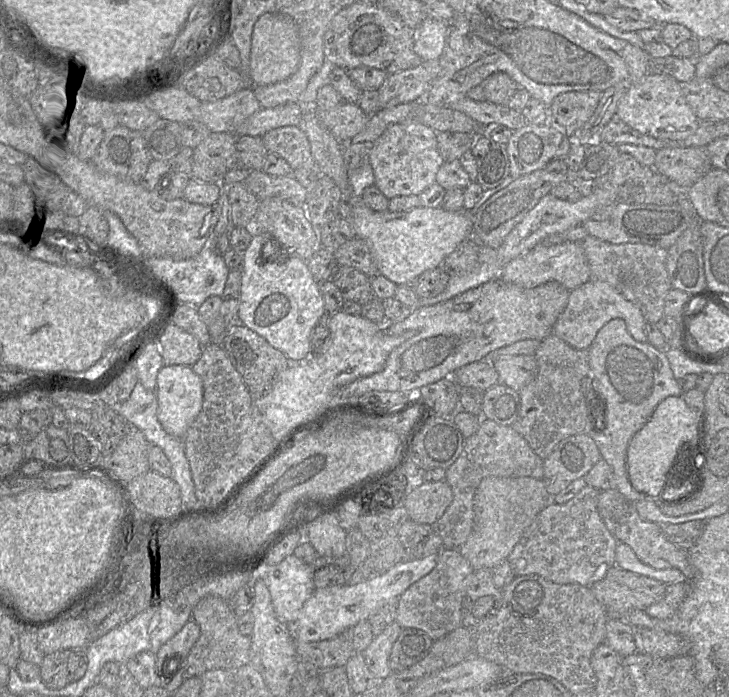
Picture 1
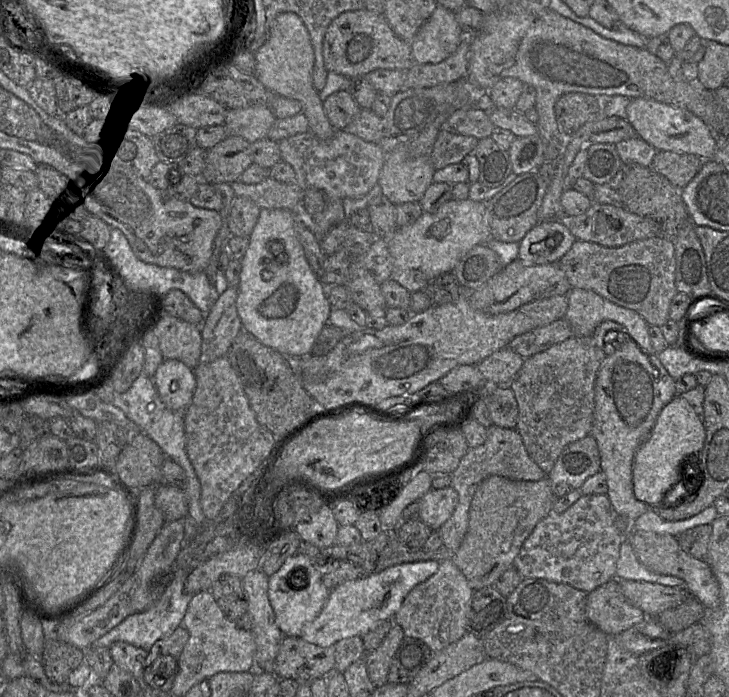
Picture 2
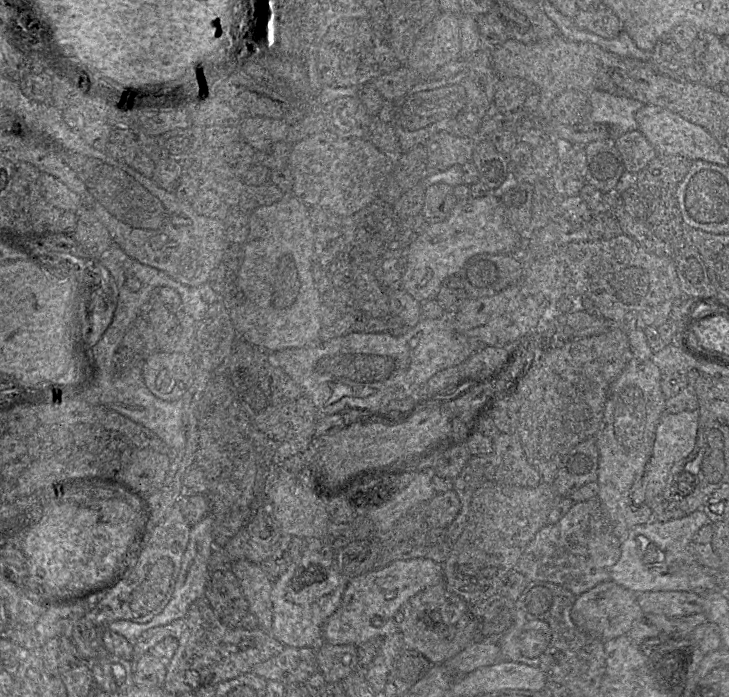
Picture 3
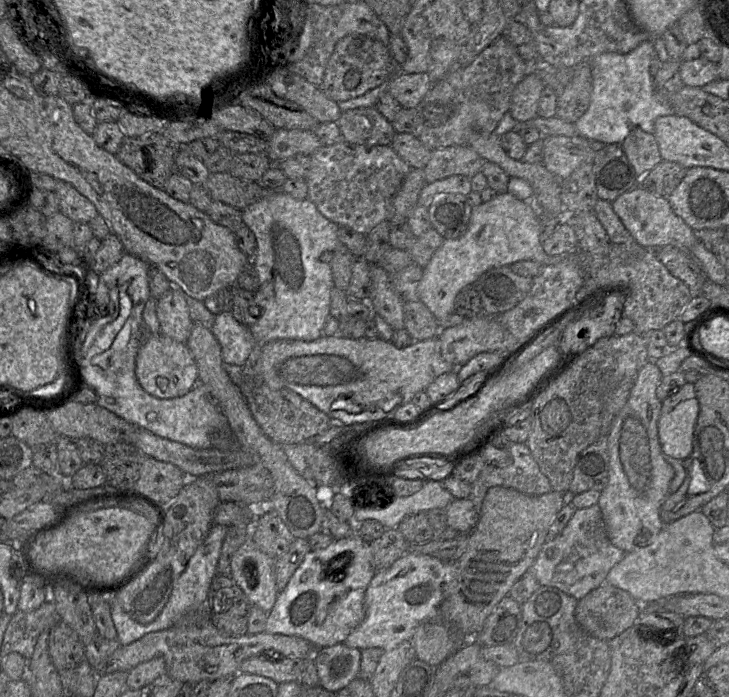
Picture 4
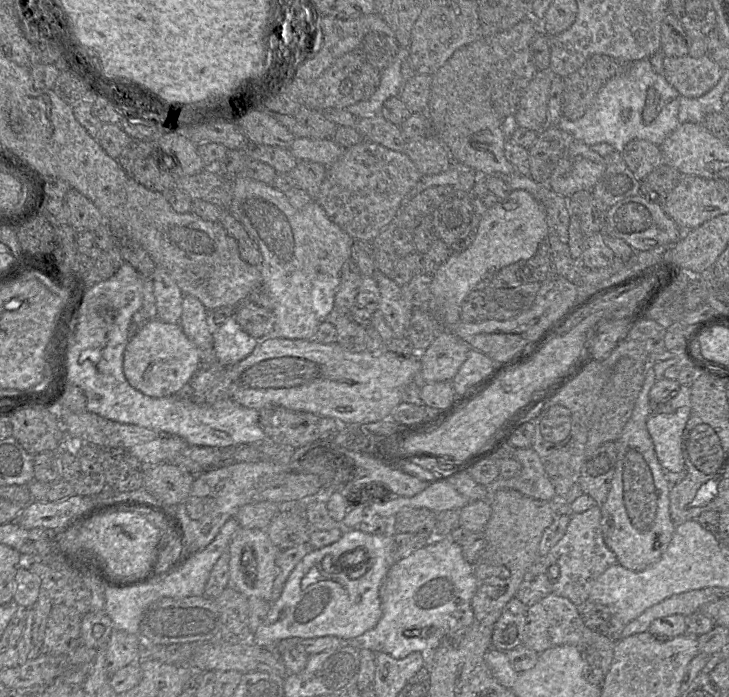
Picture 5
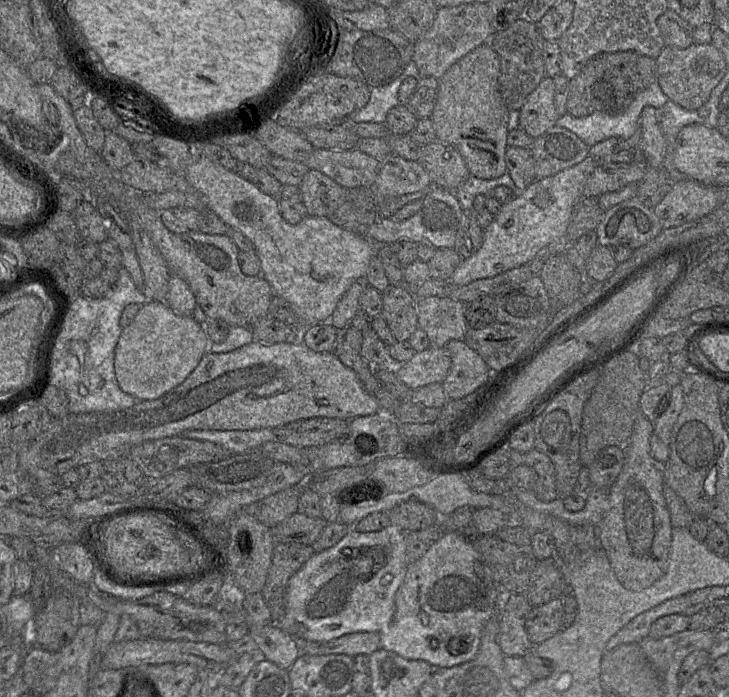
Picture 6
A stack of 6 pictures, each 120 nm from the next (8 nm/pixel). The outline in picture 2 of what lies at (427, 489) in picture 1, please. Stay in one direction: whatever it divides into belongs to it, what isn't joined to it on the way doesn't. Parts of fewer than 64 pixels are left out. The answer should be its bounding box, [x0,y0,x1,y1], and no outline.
[419,486,458,530]

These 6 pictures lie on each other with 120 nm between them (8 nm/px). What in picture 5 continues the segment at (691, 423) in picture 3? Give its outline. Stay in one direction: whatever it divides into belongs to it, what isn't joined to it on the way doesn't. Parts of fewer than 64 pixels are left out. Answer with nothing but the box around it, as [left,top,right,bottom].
[646,406,690,472]

